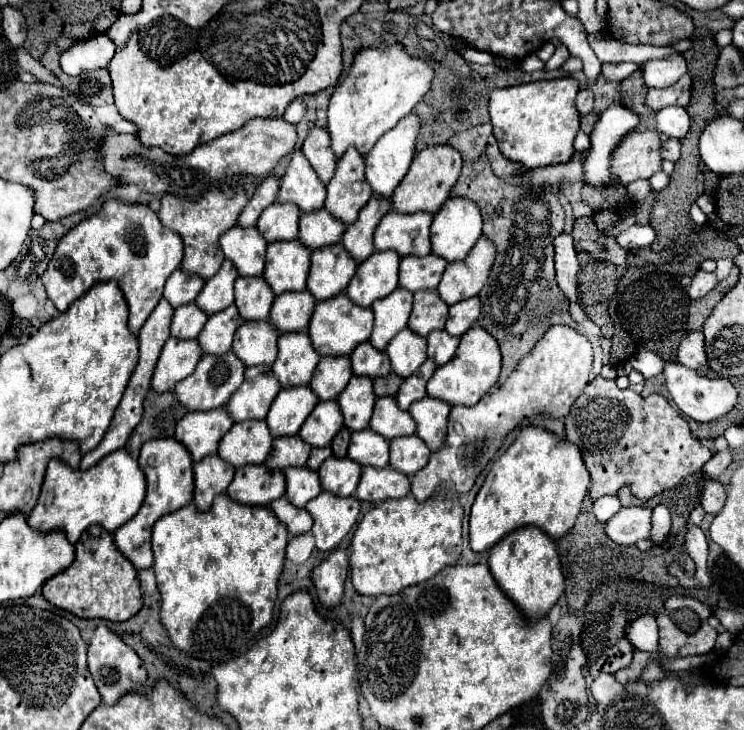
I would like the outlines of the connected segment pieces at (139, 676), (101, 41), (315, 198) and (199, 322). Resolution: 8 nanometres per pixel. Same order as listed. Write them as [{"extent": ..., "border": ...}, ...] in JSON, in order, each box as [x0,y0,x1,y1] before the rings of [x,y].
[{"extent":[88,625,146,705],"border":[[[98,625],[94,631],[94,637],[88,645],[88,669],[94,677],[94,683],[102,695],[102,701],[106,705],[114,705],[124,693],[138,691],[146,681],[146,669],[142,659],[136,655],[136,651],[126,645],[114,631],[110,631],[106,625]]]},{"extent":[60,35,116,75],"border":[[[96,35],[86,41],[74,43],[68,51],[62,53],[60,65],[68,75],[80,75],[84,71],[94,71],[108,67],[116,53],[116,45],[106,35]]]},{"extent":[278,149,326,213],"border":[[[298,149],[292,155],[292,161],[280,181],[278,201],[292,201],[300,207],[302,213],[320,209],[326,199],[326,185],[310,167],[310,161]]]},{"extent":[172,303,208,339],"border":[[[196,303],[182,305],[176,309],[172,319],[172,335],[178,339],[196,339],[206,319],[208,315]]]}]

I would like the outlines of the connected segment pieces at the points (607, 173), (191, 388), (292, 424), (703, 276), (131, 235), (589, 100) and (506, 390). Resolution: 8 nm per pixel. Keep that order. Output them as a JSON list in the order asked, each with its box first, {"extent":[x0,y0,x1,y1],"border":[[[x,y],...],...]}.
[{"extent":[584,101,640,187],"border":[[[614,101],[596,121],[590,133],[590,151],[584,161],[584,183],[592,187],[610,187],[616,183],[612,175],[612,153],[620,141],[640,125],[640,117],[626,109],[622,101]]]},{"extent":[174,351,244,411],"border":[[[228,351],[224,355],[204,355],[198,365],[196,371],[192,375],[188,375],[186,379],[182,379],[174,393],[178,397],[178,401],[188,407],[190,411],[208,411],[208,409],[216,409],[220,405],[224,405],[230,395],[238,389],[238,385],[242,385],[244,381],[244,363],[234,355],[234,351]]]},{"extent":[266,385,320,437],"border":[[[294,385],[288,389],[280,389],[266,417],[270,433],[274,437],[296,435],[318,401],[320,399],[310,389],[310,385]]]},{"extent":[688,271,718,299],"border":[[[696,271],[696,275],[692,277],[692,283],[688,287],[688,295],[692,299],[698,299],[698,297],[704,297],[708,291],[712,291],[716,287],[718,279],[714,273],[706,273],[706,271]]]},{"extent":[42,199,184,333],"border":[[[120,199],[104,201],[102,209],[72,227],[56,247],[42,283],[56,309],[64,313],[74,299],[82,297],[94,283],[116,279],[130,307],[128,325],[138,333],[148,315],[162,299],[164,283],[184,257],[184,243],[176,231],[164,229],[156,211],[148,205],[128,205]]]},{"extent":[576,89,594,115],"border":[[[580,89],[578,97],[576,97],[576,107],[580,111],[580,115],[588,115],[592,111],[592,103],[594,103],[594,95],[590,89]]]},{"extent":[412,325,592,501],"border":[[[552,325],[542,339],[520,359],[504,385],[486,393],[474,407],[454,405],[448,417],[448,435],[438,451],[432,453],[428,465],[412,475],[412,495],[426,501],[434,487],[442,481],[454,481],[456,491],[470,491],[482,467],[498,453],[508,433],[528,417],[566,417],[578,395],[592,377],[592,345],[576,329],[566,325]]]}]

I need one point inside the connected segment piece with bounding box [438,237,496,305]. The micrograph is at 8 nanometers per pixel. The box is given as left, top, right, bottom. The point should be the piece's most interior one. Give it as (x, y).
(462, 279)

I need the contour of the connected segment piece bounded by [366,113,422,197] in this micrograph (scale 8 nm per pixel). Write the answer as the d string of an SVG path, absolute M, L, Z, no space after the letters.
M416 113L402 117L398 121L398 125L394 129L390 129L388 133L384 133L384 137L366 155L366 179L372 185L376 195L390 197L394 193L394 189L398 187L398 183L404 179L404 173L408 171L412 157L416 153L416 137L420 133L420 125L422 125L422 121Z

